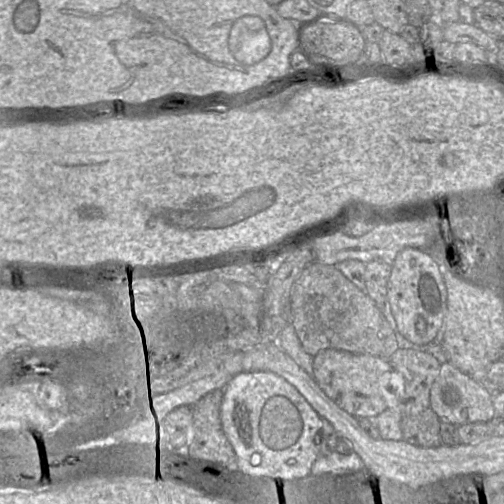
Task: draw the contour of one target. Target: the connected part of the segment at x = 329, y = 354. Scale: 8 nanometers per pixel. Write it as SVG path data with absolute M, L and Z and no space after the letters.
M326 349L313 357L313 377L320 389L341 409L356 418L376 417L387 409L378 391L378 378L389 370L391 365L387 358L369 354Z

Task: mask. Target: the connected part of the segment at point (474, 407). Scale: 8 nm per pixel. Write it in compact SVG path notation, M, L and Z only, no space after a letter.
M443 362L439 375L430 390L430 408L441 422L463 425L488 422L495 417L492 394L470 376L462 373L449 362Z

